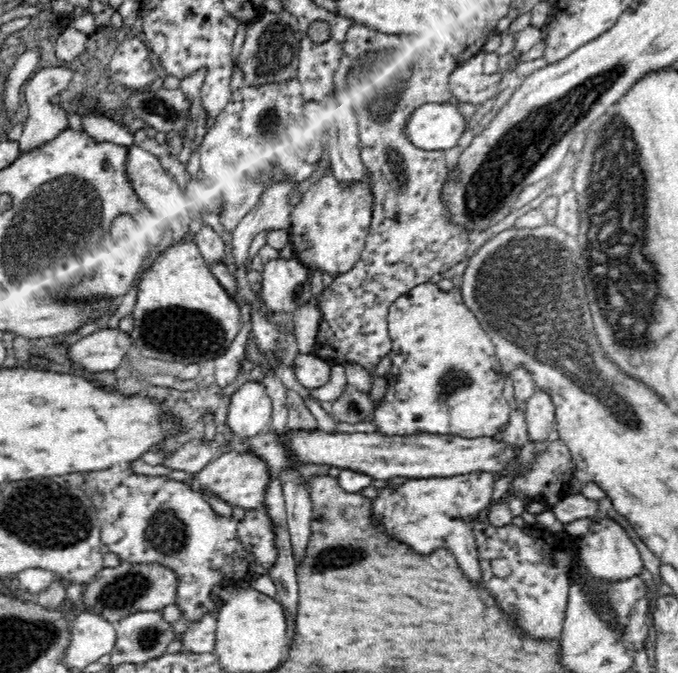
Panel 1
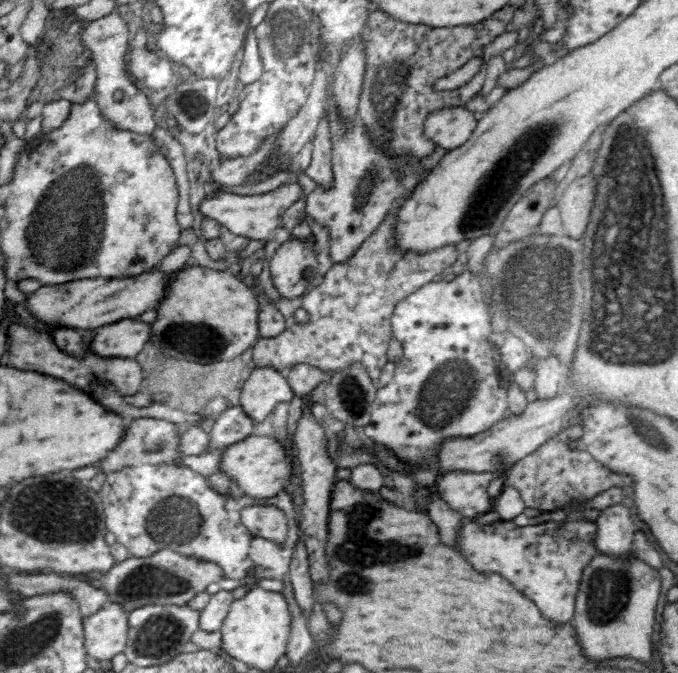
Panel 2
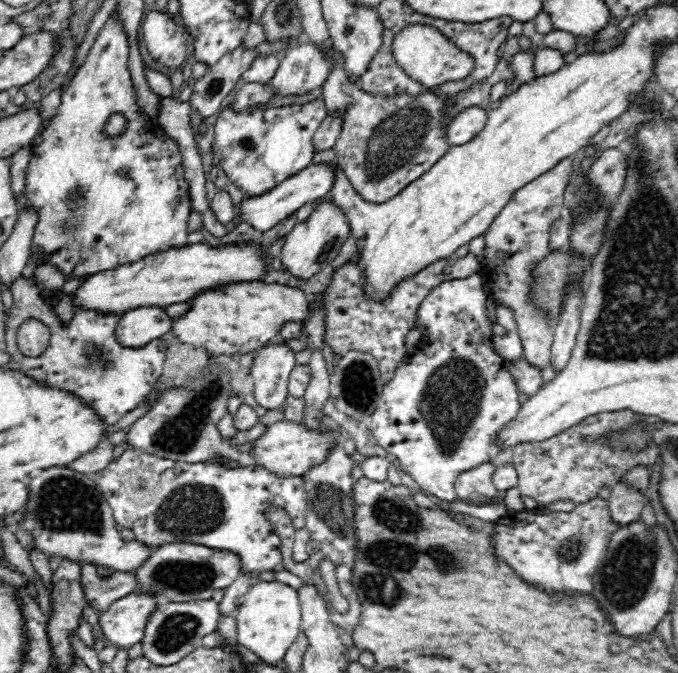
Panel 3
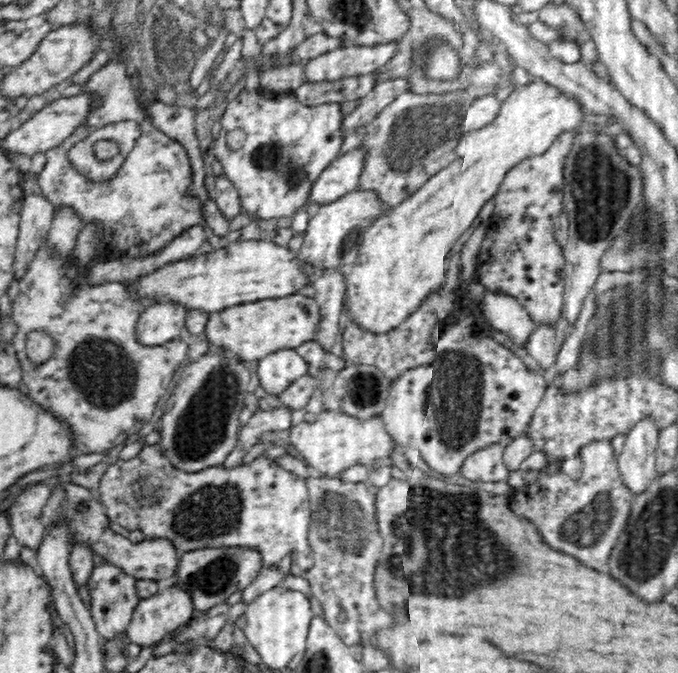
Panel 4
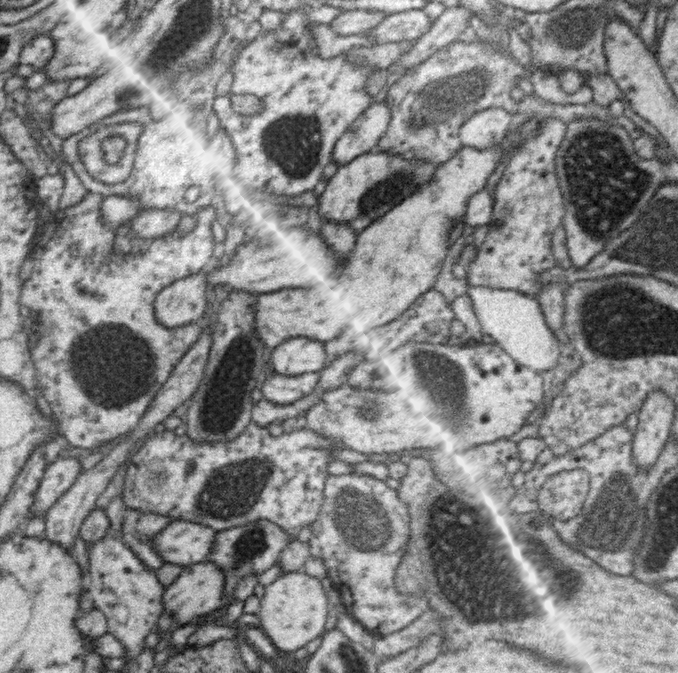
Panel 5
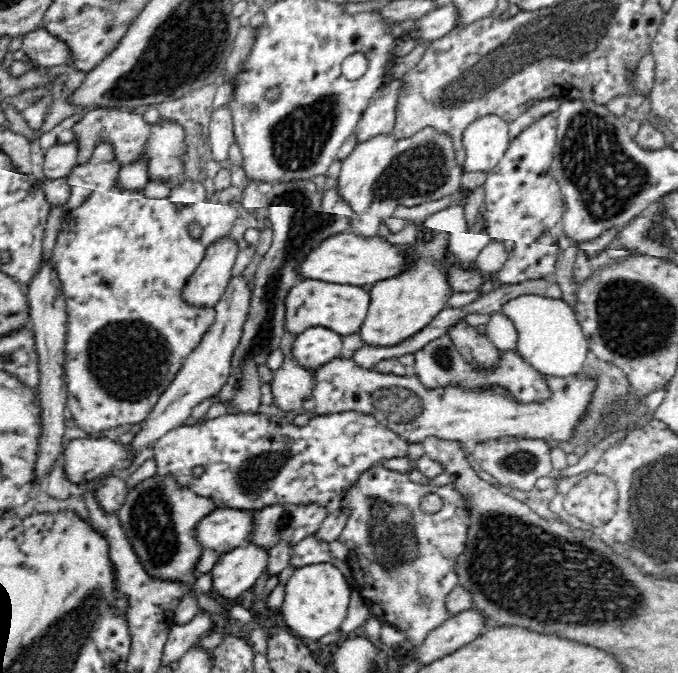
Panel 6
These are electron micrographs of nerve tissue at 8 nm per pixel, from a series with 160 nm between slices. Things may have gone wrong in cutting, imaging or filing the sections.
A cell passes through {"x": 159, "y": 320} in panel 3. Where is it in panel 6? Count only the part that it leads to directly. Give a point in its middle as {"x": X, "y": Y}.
{"x": 205, "y": 289}

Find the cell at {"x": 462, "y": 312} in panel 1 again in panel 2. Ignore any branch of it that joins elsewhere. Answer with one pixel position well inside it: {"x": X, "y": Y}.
{"x": 451, "y": 383}

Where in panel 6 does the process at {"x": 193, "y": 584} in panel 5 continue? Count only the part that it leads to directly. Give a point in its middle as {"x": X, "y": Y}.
{"x": 235, "y": 571}

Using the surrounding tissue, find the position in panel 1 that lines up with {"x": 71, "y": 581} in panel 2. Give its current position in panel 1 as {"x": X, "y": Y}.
{"x": 76, "y": 578}

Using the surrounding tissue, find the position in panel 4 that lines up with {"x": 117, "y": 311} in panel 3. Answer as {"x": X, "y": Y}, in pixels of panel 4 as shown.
{"x": 117, "y": 324}

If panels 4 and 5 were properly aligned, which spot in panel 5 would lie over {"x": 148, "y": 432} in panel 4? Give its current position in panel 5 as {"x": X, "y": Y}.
{"x": 152, "y": 425}

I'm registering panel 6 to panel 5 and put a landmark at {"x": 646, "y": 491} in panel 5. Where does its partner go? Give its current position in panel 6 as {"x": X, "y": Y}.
{"x": 663, "y": 499}

